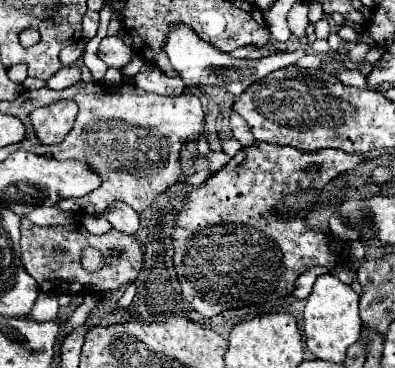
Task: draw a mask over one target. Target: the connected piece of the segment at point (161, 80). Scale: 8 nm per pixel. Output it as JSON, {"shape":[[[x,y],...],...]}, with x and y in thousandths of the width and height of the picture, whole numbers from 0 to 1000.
{"shape":[[[362,177],[362,188],[337,209],[337,226],[367,247],[392,247],[408,258],[463,258],[473,242],[453,209],[423,209],[392,177]]]}

